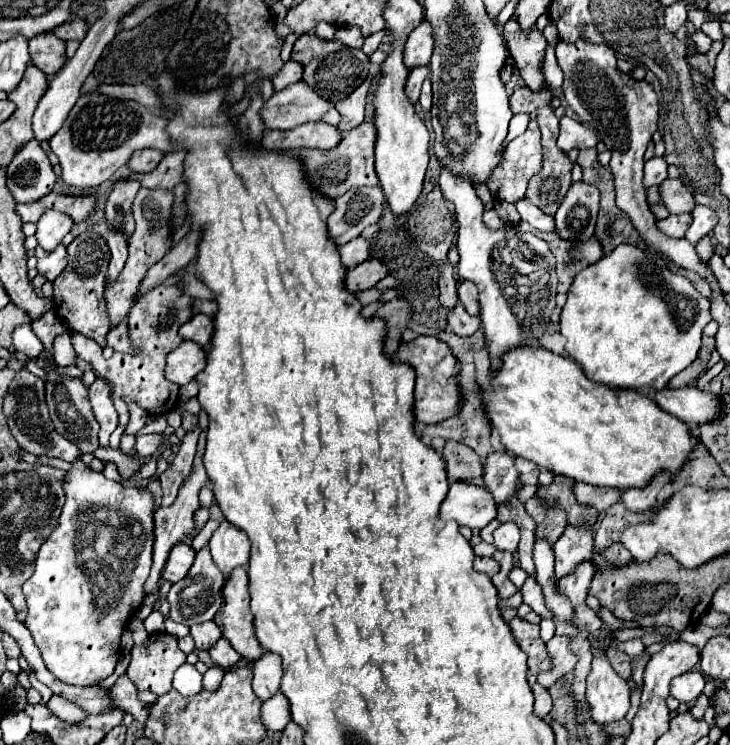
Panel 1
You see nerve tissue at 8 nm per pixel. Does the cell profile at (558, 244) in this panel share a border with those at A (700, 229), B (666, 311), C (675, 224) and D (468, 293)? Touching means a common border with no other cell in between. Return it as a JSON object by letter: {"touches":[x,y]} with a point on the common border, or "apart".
{"A":"apart","B":{"touches":[582,270]},"C":"apart","D":"apart"}

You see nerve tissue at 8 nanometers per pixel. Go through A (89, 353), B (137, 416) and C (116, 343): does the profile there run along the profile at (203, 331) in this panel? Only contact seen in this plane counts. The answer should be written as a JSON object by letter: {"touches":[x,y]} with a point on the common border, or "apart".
{"A":{"touches":[181,326]},"B":"apart","C":"apart"}

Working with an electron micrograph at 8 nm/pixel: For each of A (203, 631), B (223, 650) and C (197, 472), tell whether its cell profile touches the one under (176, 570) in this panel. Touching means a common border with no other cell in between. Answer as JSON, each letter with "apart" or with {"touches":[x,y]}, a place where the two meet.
{"A":"apart","B":"apart","C":{"touches":[168,557]}}

